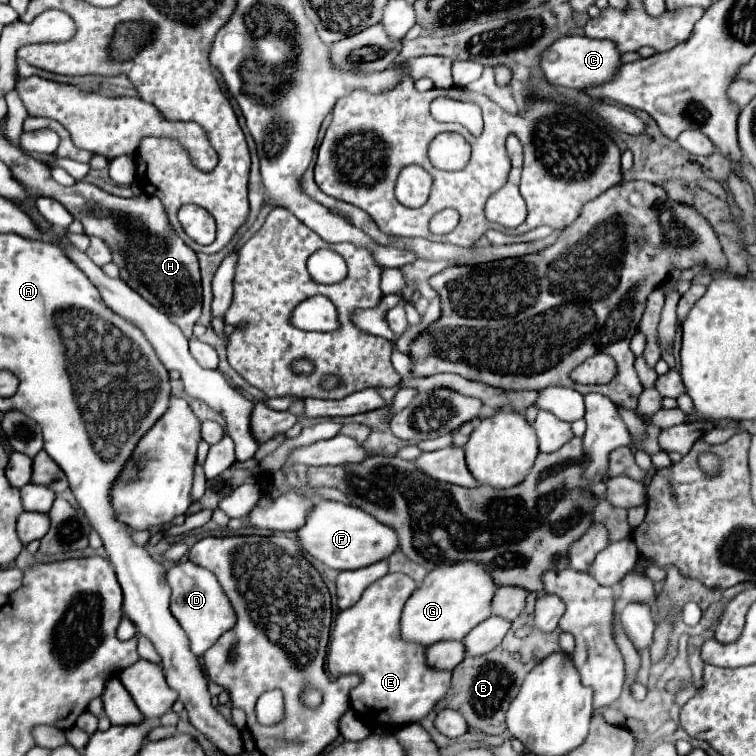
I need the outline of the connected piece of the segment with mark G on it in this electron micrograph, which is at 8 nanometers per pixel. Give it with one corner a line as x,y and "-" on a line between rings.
456,562
454,566
436,566
428,572
418,590
408,598
400,630
408,642
432,646
442,640
462,640
474,626
492,614
492,598
496,584
480,562

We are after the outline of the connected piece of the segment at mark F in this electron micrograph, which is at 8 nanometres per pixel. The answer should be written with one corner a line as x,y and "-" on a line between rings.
322,500
310,510
304,528
298,530
298,542
306,554
322,560
334,570
358,570
376,564
386,560
400,546
398,534
392,526
378,522
356,506
330,500

